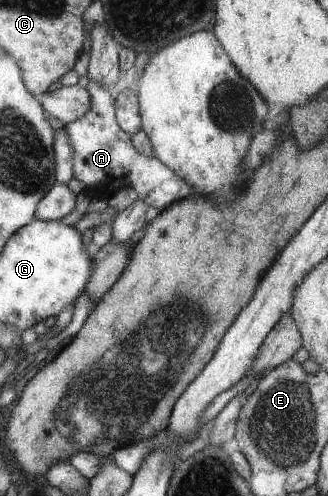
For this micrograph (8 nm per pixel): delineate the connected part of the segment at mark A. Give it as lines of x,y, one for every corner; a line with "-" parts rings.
89,77
83,80
83,86
89,93
91,105
79,119
64,124
63,127
67,133
67,141
71,145
71,151
73,151
72,177
75,177
84,186
84,190
91,200
91,206
109,199
111,193
121,187
131,187
141,201
145,201
147,206
153,207
157,211
163,211
168,205
187,197
193,189
181,177
177,177
175,173
167,169
155,156
145,157
133,149
130,135
118,126
114,116
114,99
109,96
107,89
101,87
97,81
91,81

